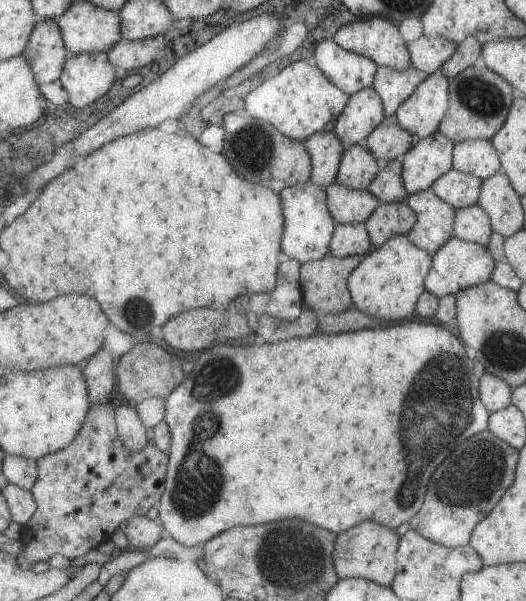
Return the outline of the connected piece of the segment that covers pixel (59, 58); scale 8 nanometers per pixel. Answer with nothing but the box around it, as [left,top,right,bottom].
[24,18,69,85]

